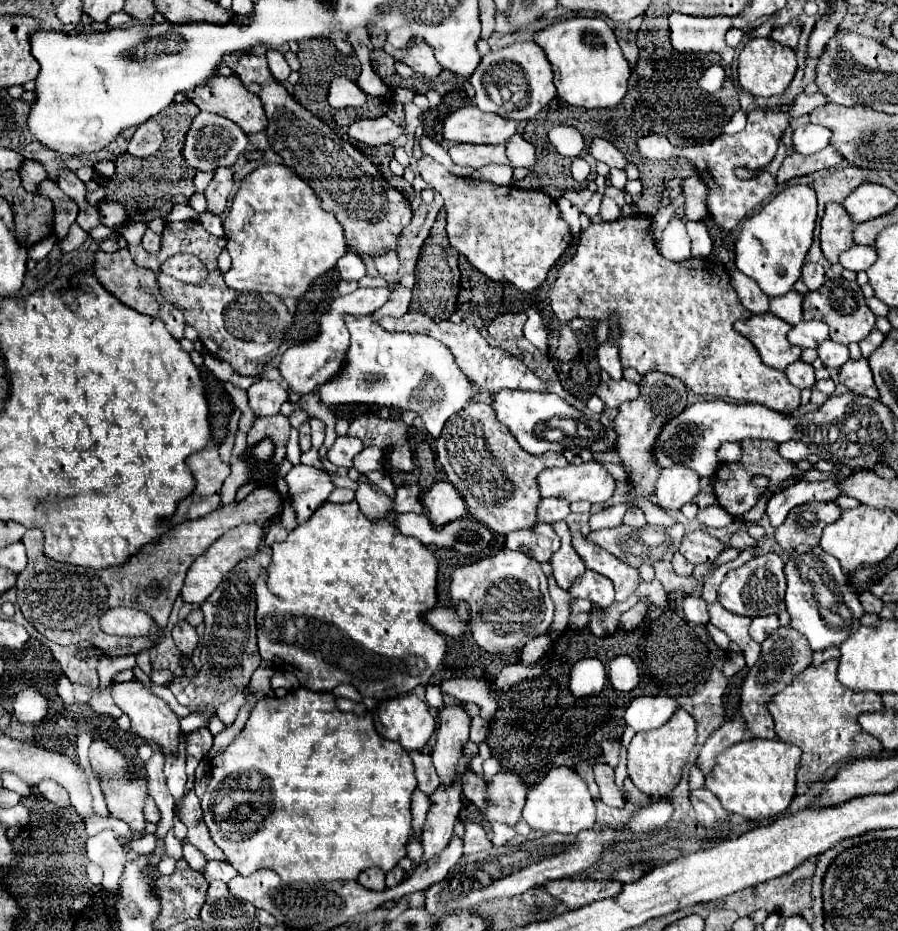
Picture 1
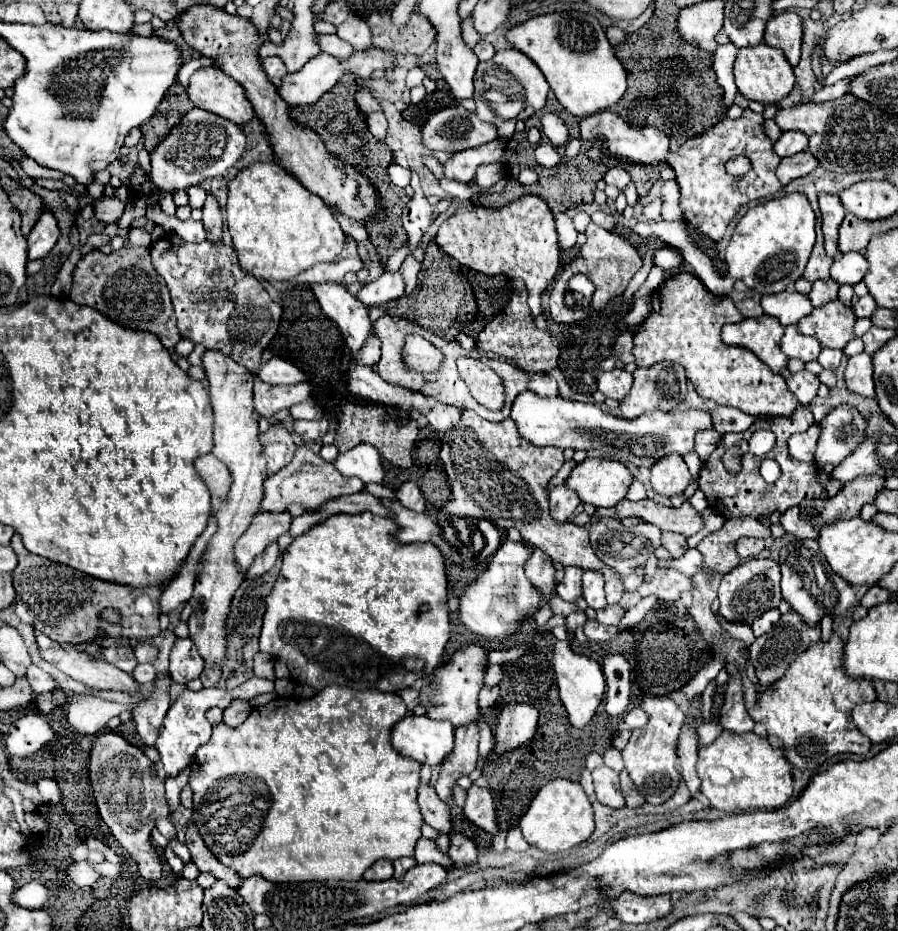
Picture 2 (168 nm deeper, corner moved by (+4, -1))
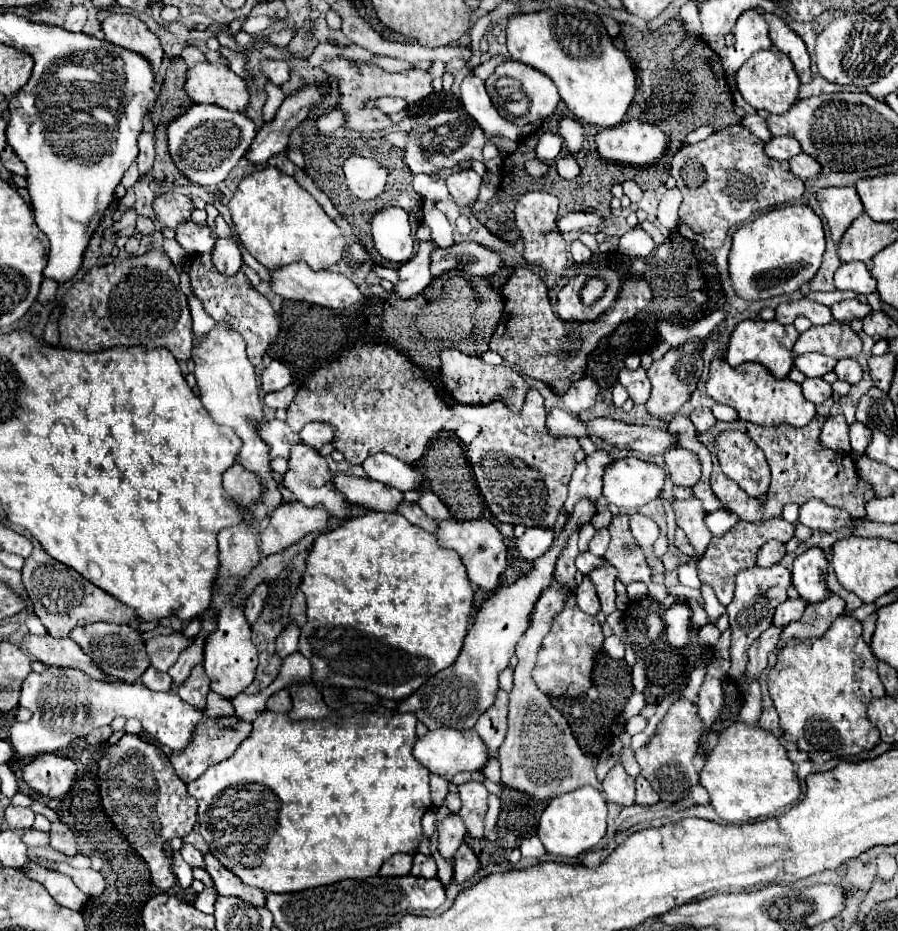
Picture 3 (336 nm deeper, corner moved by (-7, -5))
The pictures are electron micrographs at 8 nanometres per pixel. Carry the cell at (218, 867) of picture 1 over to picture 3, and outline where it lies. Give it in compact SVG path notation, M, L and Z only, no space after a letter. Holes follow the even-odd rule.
M205 886L205 890L203 890L203 892L197 896L197 900L195 900L195 906L197 906L201 912L213 914L213 904L215 904L215 898L217 898L215 888Z

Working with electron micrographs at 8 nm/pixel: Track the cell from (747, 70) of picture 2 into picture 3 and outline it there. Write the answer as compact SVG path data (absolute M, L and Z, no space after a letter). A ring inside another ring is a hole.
M763 50L755 52L735 74L737 90L743 96L743 100L753 106L755 110L767 110L769 114L785 114L799 98L799 78L793 70L793 62L779 50Z

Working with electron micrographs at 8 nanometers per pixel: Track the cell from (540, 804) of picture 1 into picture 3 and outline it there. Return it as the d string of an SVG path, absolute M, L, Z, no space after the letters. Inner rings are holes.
M581 786L573 792L553 798L549 802L549 806L541 814L537 836L543 842L547 854L575 858L599 844L599 840L605 836L605 828L607 828L605 818L607 818L607 806L605 806L603 794L599 790L595 790L593 786Z

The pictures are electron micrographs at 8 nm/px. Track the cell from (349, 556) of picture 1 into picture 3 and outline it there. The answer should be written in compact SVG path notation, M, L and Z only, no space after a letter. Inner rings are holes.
M373 510L373 512L367 512L363 516L357 516L357 518L351 518L343 524L339 524L337 528L333 528L327 534L321 534L315 540L313 550L307 556L307 570L303 574L301 590L305 594L305 604L307 604L305 614L309 620L305 626L301 626L299 652L307 660L311 660L313 682L333 686L333 688L363 688L363 690L369 690L381 698L397 700L397 702L409 698L417 688L421 688L425 684L427 678L449 668L457 660L461 646L463 646L463 638L467 634L469 614L473 610L473 588L471 588L471 582L467 578L465 566L463 566L459 554L455 550L441 548L435 540L435 534L431 534L419 526L413 526L397 512L375 512Z

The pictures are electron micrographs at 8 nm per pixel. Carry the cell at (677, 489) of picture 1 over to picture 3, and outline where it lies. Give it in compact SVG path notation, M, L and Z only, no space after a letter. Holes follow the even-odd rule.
M673 448L665 456L669 478L675 486L695 486L701 478L701 464L697 454L685 448Z

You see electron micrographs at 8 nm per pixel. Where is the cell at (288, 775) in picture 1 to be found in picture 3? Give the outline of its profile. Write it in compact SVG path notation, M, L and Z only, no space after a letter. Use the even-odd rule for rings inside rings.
M371 704L369 712L357 712L349 718L329 716L323 720L291 720L283 712L271 712L265 710L257 716L253 722L253 732L239 744L239 748L229 756L227 760L221 760L219 764L211 766L201 778L187 784L189 794L199 802L197 822L199 832L209 844L211 854L233 874L237 874L247 886L255 886L265 892L297 892L307 890L313 886L325 886L329 882L339 882L345 878L367 878L375 876L381 868L381 864L391 858L397 852L403 854L417 854L419 844L425 840L421 818L431 808L429 800L429 770L421 766L413 754L413 742L417 738L415 734L415 722L417 718L413 714L401 714L389 708L383 708L381 704Z

